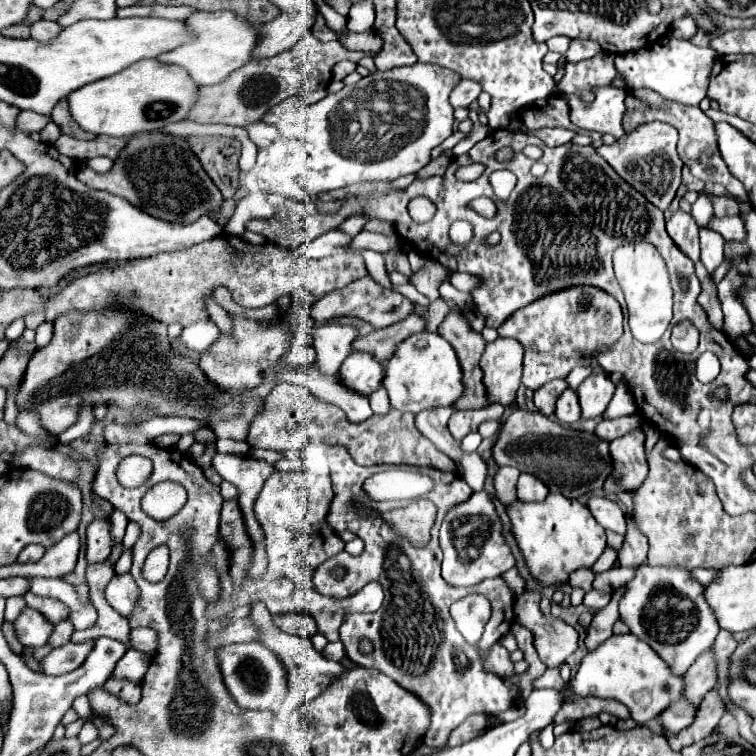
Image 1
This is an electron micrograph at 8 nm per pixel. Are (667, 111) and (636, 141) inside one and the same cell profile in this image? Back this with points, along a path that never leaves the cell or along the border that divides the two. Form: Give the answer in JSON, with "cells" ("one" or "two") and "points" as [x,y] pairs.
{"cells":"two","points":[[626,132],[634,131],[639,126],[654,121],[670,124],[679,133],[677,150],[678,155],[680,155]]}

